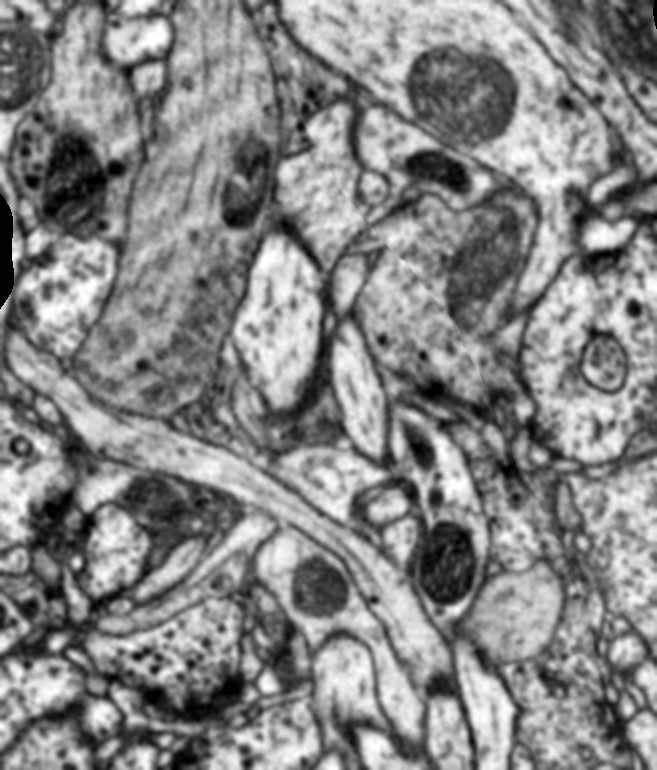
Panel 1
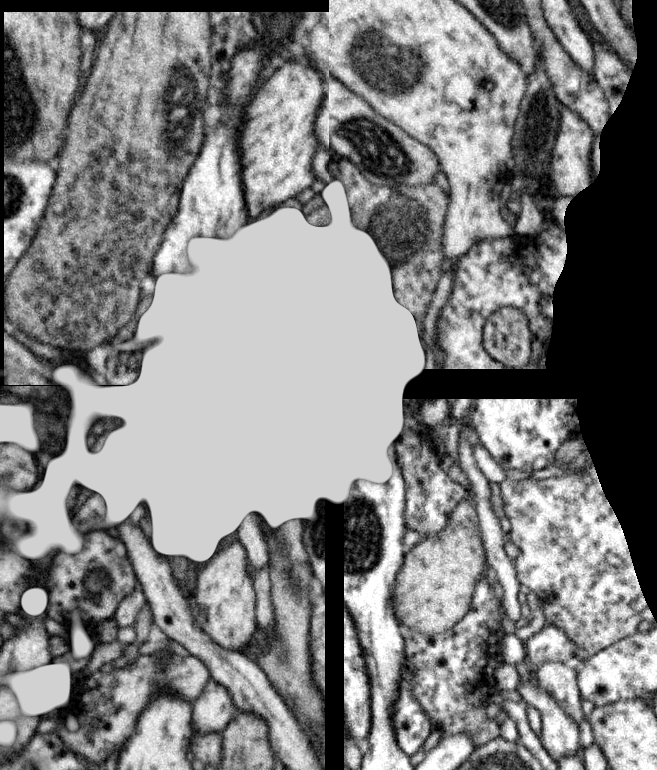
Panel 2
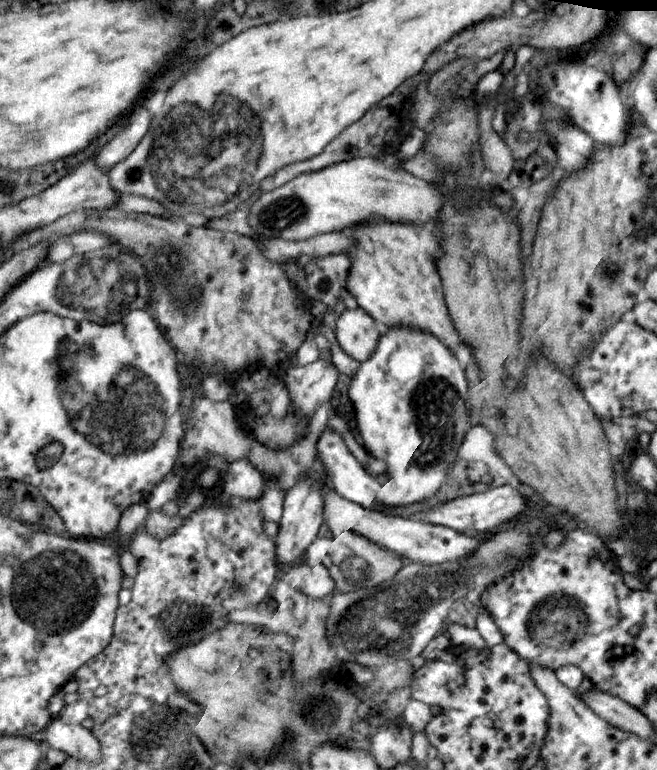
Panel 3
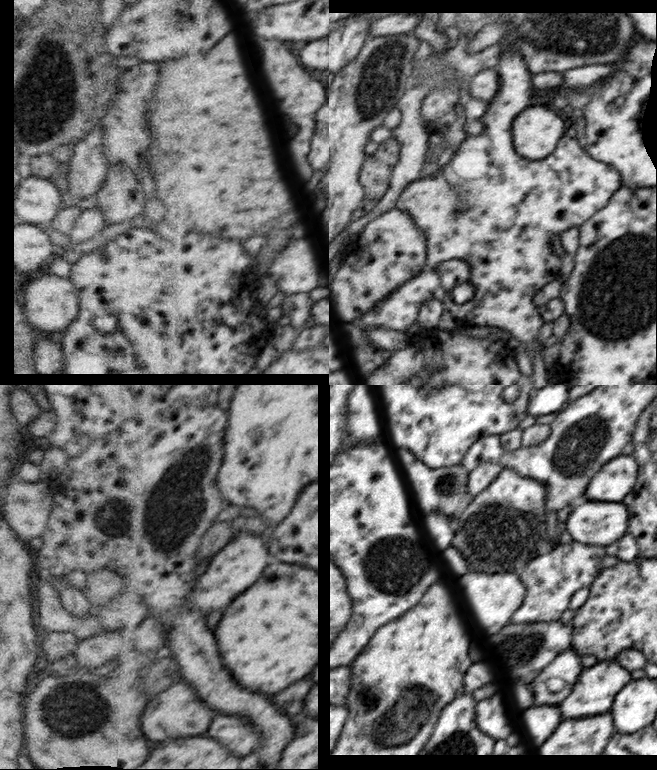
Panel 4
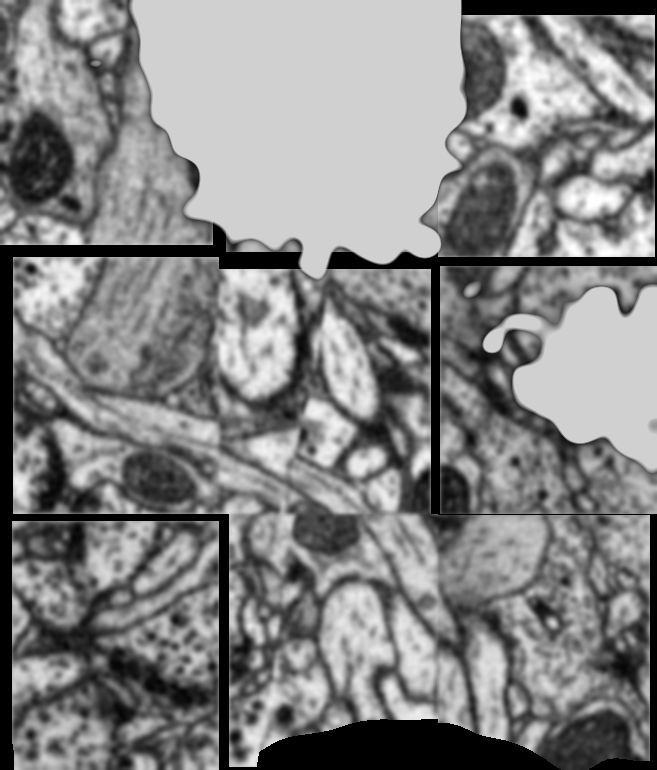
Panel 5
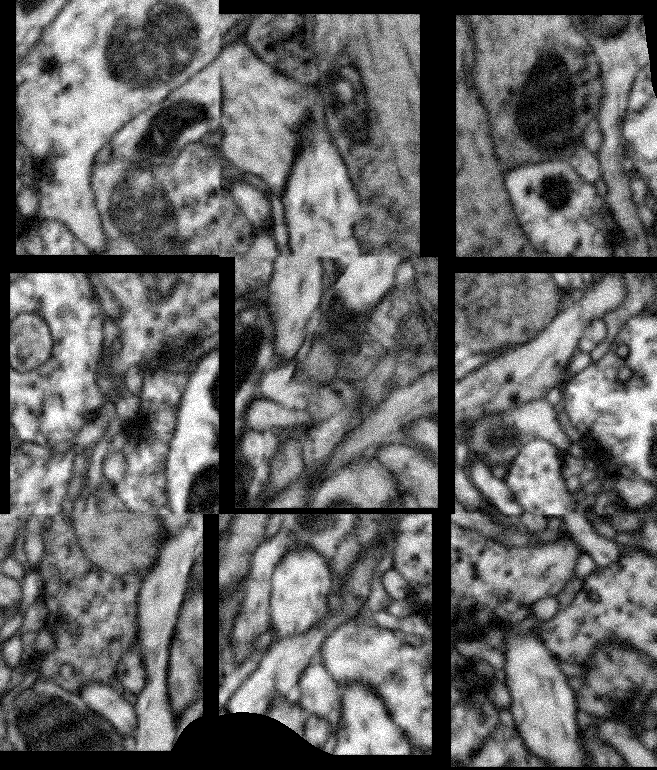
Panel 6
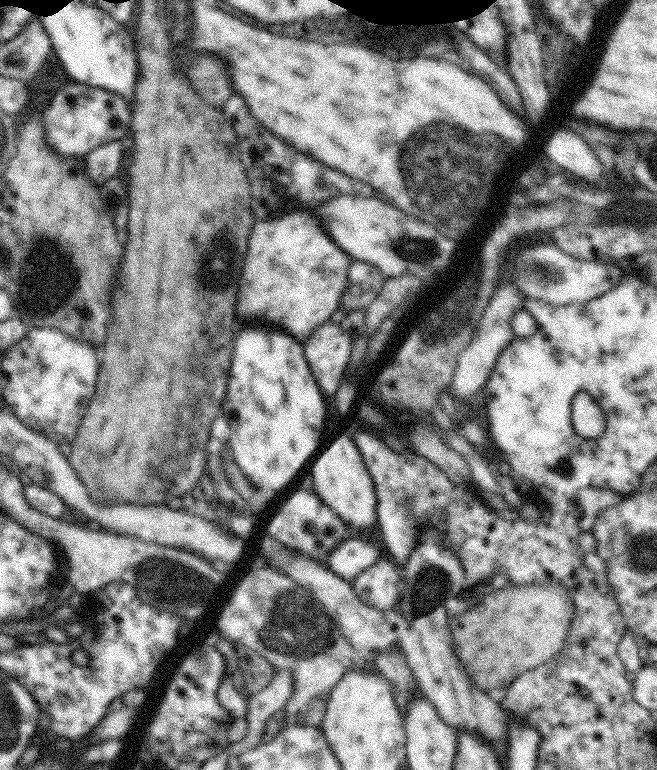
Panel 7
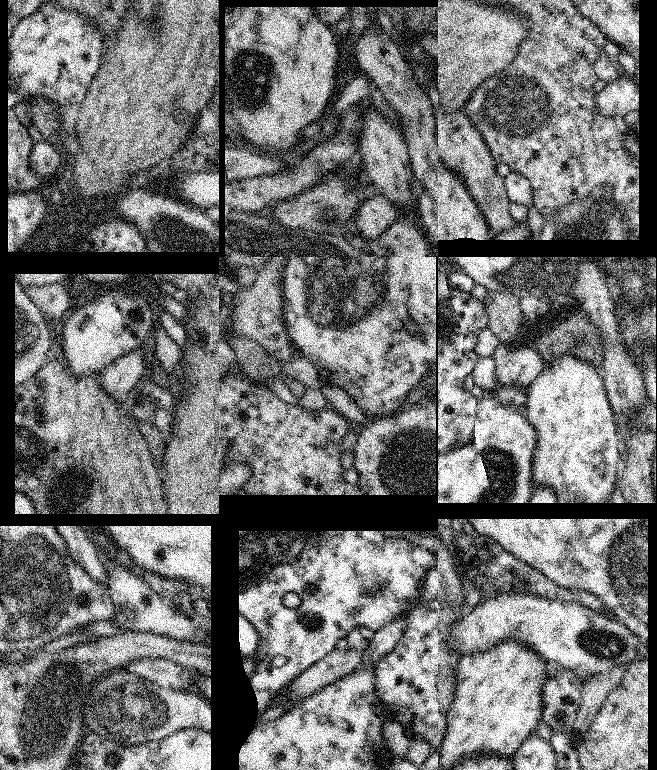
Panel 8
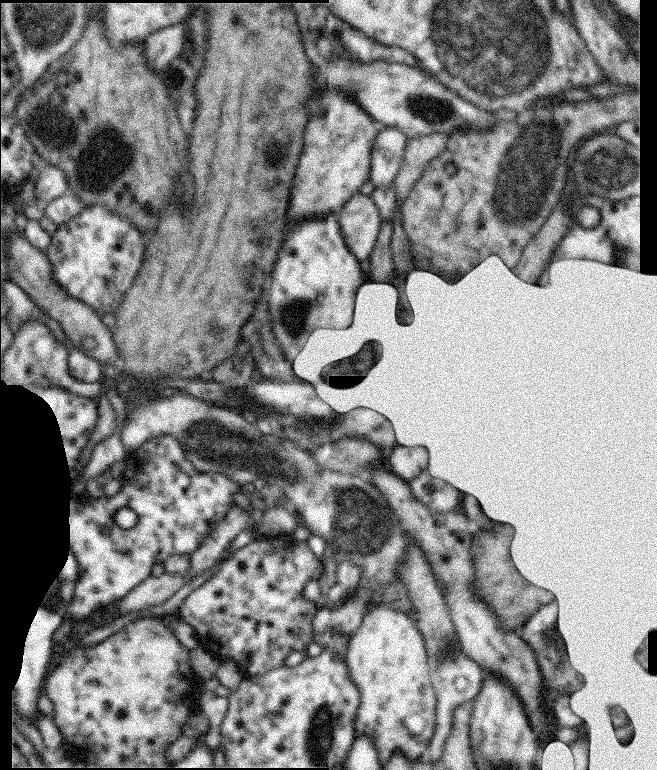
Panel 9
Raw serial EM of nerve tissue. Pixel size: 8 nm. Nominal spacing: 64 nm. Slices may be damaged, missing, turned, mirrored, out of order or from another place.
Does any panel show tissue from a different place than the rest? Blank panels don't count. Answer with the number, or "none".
4

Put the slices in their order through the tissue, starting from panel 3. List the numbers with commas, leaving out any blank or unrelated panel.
3, 8, 9, 7, 5, 1, 6, 2

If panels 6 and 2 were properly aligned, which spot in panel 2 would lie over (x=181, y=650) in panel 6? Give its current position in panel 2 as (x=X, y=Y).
(x=356, y=690)

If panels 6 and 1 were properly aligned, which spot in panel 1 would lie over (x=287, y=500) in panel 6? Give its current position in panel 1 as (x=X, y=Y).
(x=367, y=563)

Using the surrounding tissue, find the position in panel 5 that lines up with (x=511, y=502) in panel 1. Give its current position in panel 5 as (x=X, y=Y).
(x=504, y=442)

